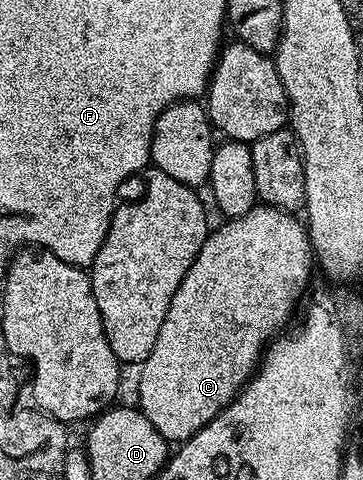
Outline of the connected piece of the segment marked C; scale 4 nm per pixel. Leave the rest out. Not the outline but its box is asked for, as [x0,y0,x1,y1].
[137,202,313,442]

